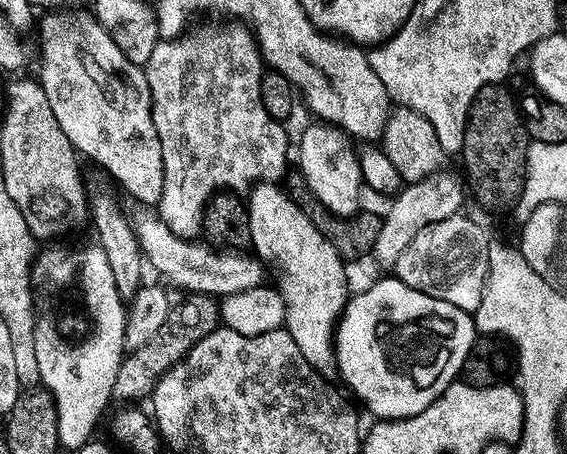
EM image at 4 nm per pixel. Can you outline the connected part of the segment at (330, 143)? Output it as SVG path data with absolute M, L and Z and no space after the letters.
M332 123L309 125L301 133L301 150L295 157L301 160L299 172L305 178L310 194L317 197L323 207L337 216L351 217L361 209L363 182L357 150L348 133Z

